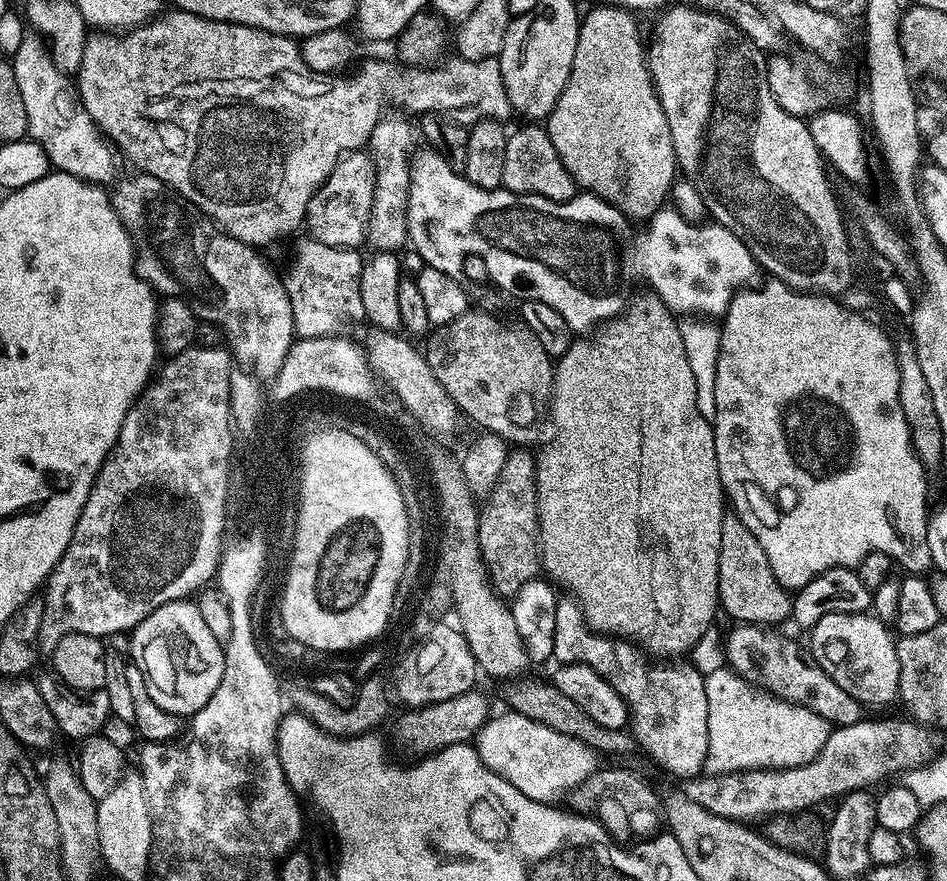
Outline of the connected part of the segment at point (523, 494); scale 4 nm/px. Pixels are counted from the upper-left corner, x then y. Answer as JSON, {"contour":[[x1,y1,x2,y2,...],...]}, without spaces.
{"contour":[[509,451,497,484,479,509,477,526,477,541,481,543,484,569,492,584,492,591,501,598,511,597,522,590,526,582,541,575,537,506,536,456,528,452]]}

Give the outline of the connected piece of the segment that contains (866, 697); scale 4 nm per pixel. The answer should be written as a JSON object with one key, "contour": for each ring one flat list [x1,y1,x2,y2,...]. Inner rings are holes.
{"contour":[[868,612,826,614,826,618,818,618,810,636,810,651,818,666,861,706,888,704,897,699,900,690,898,650,887,623]]}

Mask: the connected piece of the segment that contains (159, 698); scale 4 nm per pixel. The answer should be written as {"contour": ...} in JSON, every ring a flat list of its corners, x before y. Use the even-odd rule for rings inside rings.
{"contour":[[185,598,158,606,132,629,130,639,131,663,136,664,144,675,150,698,154,698,162,710,181,718,191,718,210,702,214,690,218,690,218,682,222,682,224,645,210,634,199,603]]}

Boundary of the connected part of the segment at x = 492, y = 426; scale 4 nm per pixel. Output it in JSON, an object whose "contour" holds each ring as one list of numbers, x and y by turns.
{"contour":[[469,310,454,318,454,322,433,327,423,343,422,351,430,370,434,370,434,378,442,382,446,394,454,398,461,413,485,432,500,436,507,442,520,440,524,431,539,418,540,411,543,408,545,411,552,395,554,360,542,350,542,342,538,342,527,328,506,328,482,312]]}

